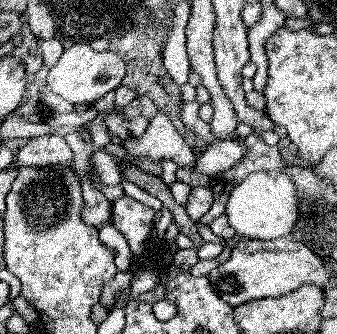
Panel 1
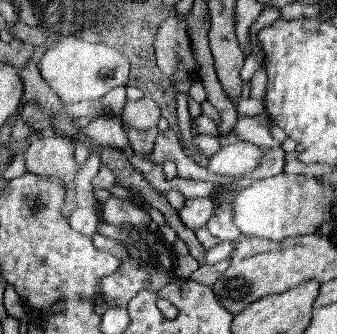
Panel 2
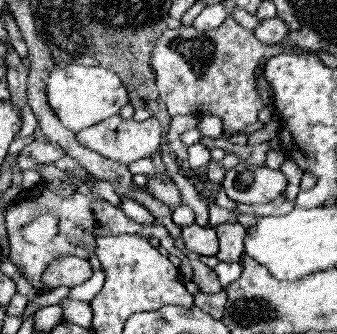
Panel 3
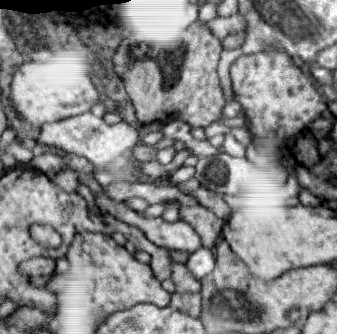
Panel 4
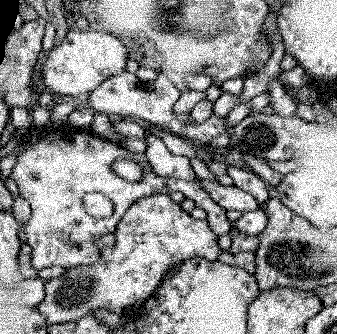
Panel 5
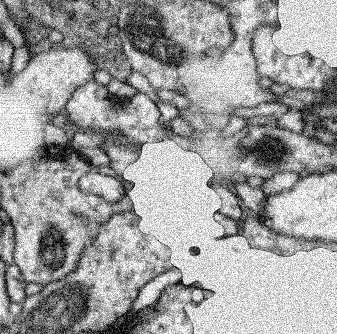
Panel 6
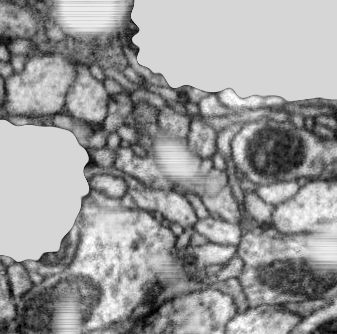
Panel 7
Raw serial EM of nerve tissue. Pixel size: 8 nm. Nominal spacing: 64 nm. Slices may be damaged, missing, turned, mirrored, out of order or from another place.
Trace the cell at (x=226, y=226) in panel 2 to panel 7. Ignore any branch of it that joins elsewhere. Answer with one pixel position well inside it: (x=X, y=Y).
(x=228, y=209)

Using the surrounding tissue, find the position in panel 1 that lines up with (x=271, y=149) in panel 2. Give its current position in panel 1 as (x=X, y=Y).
(x=266, y=144)

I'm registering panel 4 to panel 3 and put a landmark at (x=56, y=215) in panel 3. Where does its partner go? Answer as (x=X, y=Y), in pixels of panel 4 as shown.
(x=25, y=208)

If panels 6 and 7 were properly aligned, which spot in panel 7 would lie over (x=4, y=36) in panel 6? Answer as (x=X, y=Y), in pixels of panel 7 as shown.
(x=2, y=38)

